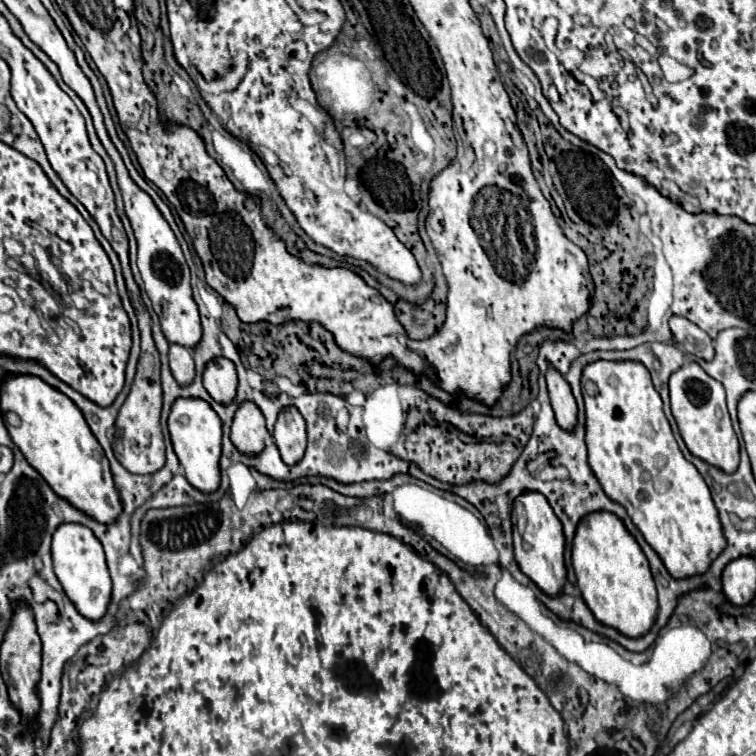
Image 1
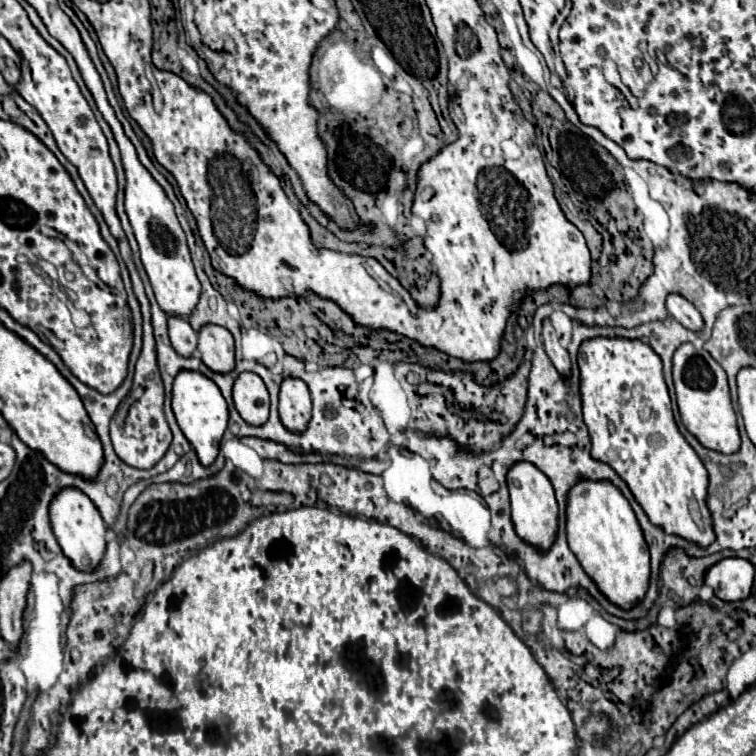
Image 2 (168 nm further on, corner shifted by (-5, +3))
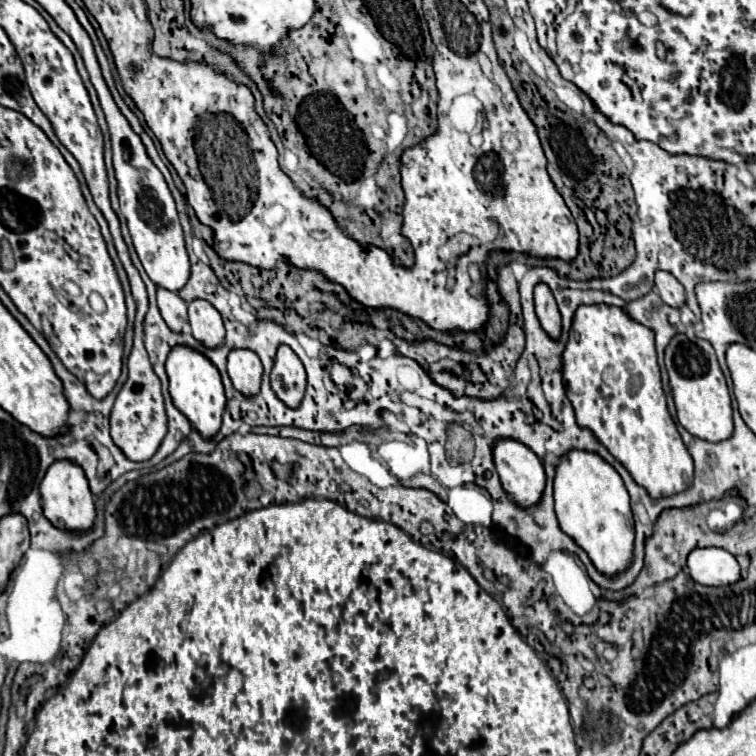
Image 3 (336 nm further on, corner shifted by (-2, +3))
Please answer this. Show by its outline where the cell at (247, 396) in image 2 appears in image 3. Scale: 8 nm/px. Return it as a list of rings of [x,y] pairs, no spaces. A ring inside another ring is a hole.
[[[234,350],[228,354],[228,376],[242,396],[254,396],[260,388],[262,364],[254,352]]]

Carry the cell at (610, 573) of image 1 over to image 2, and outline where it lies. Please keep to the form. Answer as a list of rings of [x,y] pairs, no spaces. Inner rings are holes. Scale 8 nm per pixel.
[[[581,478],[573,484],[573,488],[567,494],[567,542],[571,552],[581,560],[581,566],[589,576],[593,576],[595,584],[601,588],[601,592],[613,602],[621,604],[621,608],[629,608],[629,604],[635,604],[641,600],[649,586],[649,548],[643,538],[641,526],[635,518],[635,512],[629,504],[629,500],[623,496],[623,492],[613,486],[609,480],[589,480]]]

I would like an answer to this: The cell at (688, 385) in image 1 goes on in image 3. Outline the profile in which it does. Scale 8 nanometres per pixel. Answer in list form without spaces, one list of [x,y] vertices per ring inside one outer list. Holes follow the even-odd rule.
[[[676,334],[666,348],[666,370],[670,376],[670,388],[676,404],[678,422],[692,436],[698,436],[706,442],[728,440],[734,432],[732,402],[724,374],[718,366],[710,342],[700,338],[688,338],[686,334]]]

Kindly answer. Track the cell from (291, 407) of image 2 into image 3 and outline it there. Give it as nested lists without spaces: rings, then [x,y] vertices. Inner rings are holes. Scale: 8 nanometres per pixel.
[[[288,346],[278,348],[276,362],[270,374],[270,382],[272,382],[274,394],[288,408],[298,408],[306,392],[306,372],[298,356]]]

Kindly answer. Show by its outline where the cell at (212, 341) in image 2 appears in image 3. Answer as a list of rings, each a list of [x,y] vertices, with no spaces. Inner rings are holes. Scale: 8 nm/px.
[[[194,300],[188,304],[188,316],[192,336],[206,348],[220,348],[226,340],[224,324],[218,310],[206,300]]]

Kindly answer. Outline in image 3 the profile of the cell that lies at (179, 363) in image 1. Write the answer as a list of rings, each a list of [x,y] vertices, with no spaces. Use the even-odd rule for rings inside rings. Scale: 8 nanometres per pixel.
[[[158,288],[158,308],[160,308],[160,314],[172,332],[182,332],[182,326],[188,320],[186,306],[188,304],[178,294]]]

